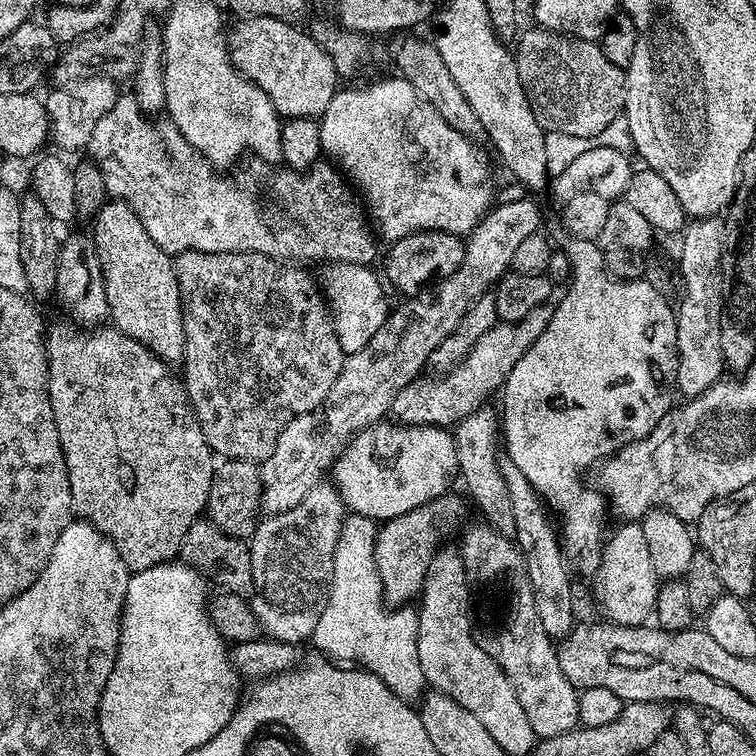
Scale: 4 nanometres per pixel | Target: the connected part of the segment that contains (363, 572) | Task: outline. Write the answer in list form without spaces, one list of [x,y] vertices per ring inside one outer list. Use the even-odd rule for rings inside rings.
[[[355,514],[345,515],[338,546],[334,550],[334,570],[326,606],[310,640],[316,643],[320,651],[317,653],[336,662],[351,662],[366,672],[372,672],[398,698],[416,702],[426,692],[422,662],[418,662],[420,618],[411,607],[391,608],[385,601],[382,578],[378,578],[378,562],[374,562],[377,531],[377,521]]]

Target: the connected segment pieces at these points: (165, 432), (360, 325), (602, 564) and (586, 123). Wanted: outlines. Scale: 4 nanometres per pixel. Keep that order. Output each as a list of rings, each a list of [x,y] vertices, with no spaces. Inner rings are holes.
[[[63,322],[57,328],[49,327],[46,332],[48,346],[48,397],[54,410],[54,420],[58,426],[60,445],[64,451],[64,461],[68,467],[68,477],[72,487],[72,507],[77,517],[83,518],[87,523],[93,524],[97,530],[112,541],[118,550],[122,562],[132,572],[141,572],[159,564],[175,561],[180,554],[180,547],[186,538],[186,530],[195,520],[205,515],[210,498],[210,486],[218,467],[217,457],[212,447],[206,442],[196,415],[188,403],[188,394],[179,379],[167,376],[165,369],[151,359],[140,361],[132,353],[133,345],[128,337],[123,336],[114,326],[101,326],[95,330],[84,331],[71,323]]]
[[[333,263],[332,284],[323,285],[322,292],[330,309],[332,325],[338,334],[338,342],[346,354],[362,350],[378,334],[390,315],[390,303],[384,297],[380,280],[371,267],[362,264]]]
[[[624,522],[616,533],[607,537],[596,572],[596,600],[605,612],[607,619],[613,624],[638,628],[647,625],[656,611],[656,599],[661,581],[658,579],[654,566],[650,563],[650,546],[646,546],[646,537],[642,534],[639,522]]]
[[[535,31],[521,38],[520,49],[515,49],[514,55],[524,97],[538,126],[545,133],[557,132],[587,141],[597,138],[623,113],[625,69],[611,64],[599,43],[553,38],[543,31]]]

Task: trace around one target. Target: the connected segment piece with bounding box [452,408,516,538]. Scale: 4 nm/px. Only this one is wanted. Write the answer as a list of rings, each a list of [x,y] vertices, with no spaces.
[[[481,408],[467,416],[453,429],[453,440],[455,442],[456,463],[459,479],[464,479],[476,508],[481,512],[483,519],[501,537],[515,537],[514,510],[510,503],[510,494],[506,494],[506,482],[502,478],[502,470],[499,464],[498,441],[500,438],[500,424],[498,416],[488,410]]]

